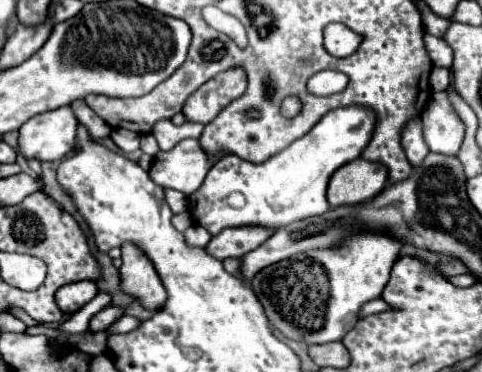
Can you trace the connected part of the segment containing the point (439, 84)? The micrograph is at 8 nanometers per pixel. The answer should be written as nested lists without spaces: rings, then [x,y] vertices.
[[[432,68],[432,76],[430,76],[430,84],[434,90],[446,90],[450,84],[450,70],[448,68]]]

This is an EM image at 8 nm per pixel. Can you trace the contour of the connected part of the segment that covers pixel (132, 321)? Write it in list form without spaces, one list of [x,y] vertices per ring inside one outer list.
[[[122,316],[122,318],[118,318],[106,332],[130,332],[130,330],[134,330],[136,326],[140,324],[140,320],[138,318],[134,318],[134,316]]]

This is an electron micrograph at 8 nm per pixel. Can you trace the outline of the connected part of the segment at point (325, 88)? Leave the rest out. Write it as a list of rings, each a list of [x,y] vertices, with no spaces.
[[[318,72],[308,80],[308,90],[318,96],[328,96],[342,92],[348,84],[348,78],[340,72]]]

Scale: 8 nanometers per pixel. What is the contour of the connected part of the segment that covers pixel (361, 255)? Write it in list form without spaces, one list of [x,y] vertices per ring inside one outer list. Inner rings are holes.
[[[354,234],[348,240],[344,240],[342,246],[336,250],[310,250],[294,258],[266,266],[250,280],[250,288],[262,302],[268,324],[274,330],[282,332],[286,338],[306,342],[308,346],[336,342],[342,340],[344,334],[350,332],[350,328],[356,326],[356,322],[360,320],[362,306],[382,296],[382,290],[390,278],[390,268],[398,258],[400,248],[402,244],[398,244],[390,236]]]

